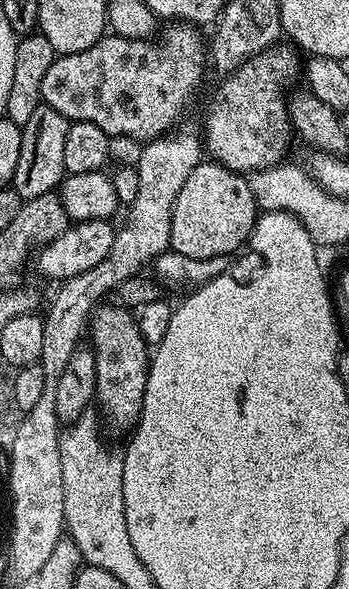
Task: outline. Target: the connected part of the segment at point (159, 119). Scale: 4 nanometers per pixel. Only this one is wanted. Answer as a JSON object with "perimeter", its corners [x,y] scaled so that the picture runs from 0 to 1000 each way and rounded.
{"perimeter":[[[496,37],[487,39],[484,49],[473,56],[464,53],[461,75],[438,75],[436,66],[421,68],[378,68],[370,63],[338,61],[332,58],[304,58],[289,66],[272,71],[272,78],[249,78],[249,85],[221,87],[215,92],[163,95],[140,119],[135,119],[132,131],[123,132],[120,151],[115,154],[120,175],[146,180],[152,187],[169,188],[201,207],[226,204],[238,207],[261,207],[272,214],[284,214],[309,231],[372,231],[407,241],[450,236],[453,231],[473,229],[510,209],[507,204],[519,197],[519,188],[542,177],[542,168],[564,156],[564,148],[576,143],[576,114],[593,109],[593,81],[576,76],[576,54],[573,46],[556,44],[547,39]]]}

